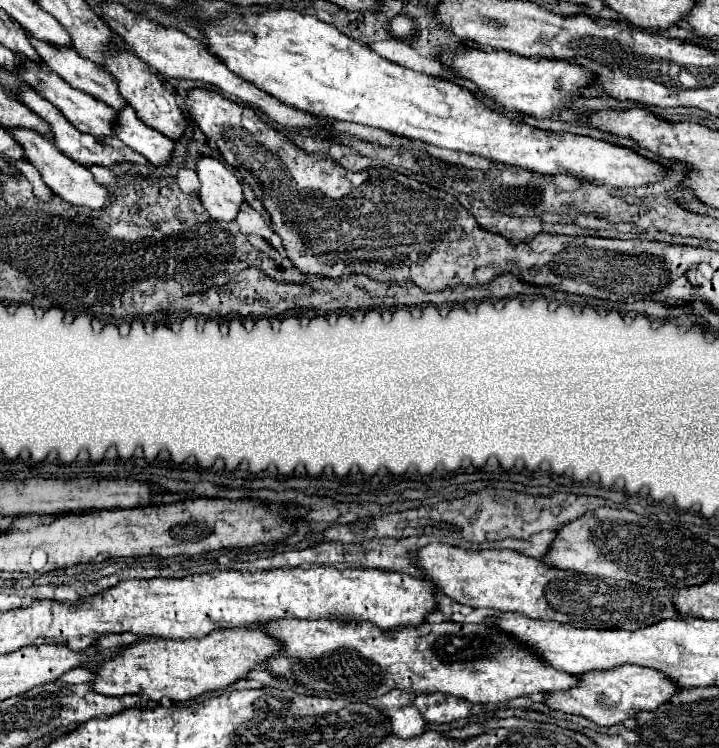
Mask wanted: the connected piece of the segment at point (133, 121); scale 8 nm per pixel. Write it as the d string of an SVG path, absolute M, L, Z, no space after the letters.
M125 106L117 112L119 124L115 124L115 136L123 140L129 148L145 156L151 164L167 164L173 152L173 140L147 128L131 106Z

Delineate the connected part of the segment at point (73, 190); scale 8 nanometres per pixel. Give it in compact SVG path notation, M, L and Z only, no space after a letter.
M5 128L5 130L11 132L11 136L15 136L15 142L21 144L21 148L23 148L27 160L41 172L43 182L45 182L57 196L61 196L63 200L67 200L69 204L73 204L73 206L87 206L87 208L97 208L97 210L99 210L99 208L107 206L107 204L113 200L111 194L109 194L101 184L95 182L93 174L91 174L85 166L75 164L71 158L67 158L65 154L61 154L61 152L53 146L53 142L51 142L49 138L39 136L37 132L31 132L29 128Z

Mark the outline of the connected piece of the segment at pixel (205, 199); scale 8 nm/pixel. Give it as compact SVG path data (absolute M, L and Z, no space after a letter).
M207 154L199 156L195 172L201 182L197 198L201 200L209 216L227 222L235 220L239 206L243 202L243 194L241 194L241 184L233 176L233 172L227 170L217 158Z

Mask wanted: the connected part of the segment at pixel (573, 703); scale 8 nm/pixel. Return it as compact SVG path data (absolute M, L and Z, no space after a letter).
M623 664L605 672L581 674L579 686L567 692L549 694L545 704L551 706L553 710L585 716L599 726L613 726L629 718L635 718L635 712L645 712L645 710L649 712L649 710L659 708L659 704L665 704L671 696L675 696L675 692L681 692L679 684L675 684L675 680L671 680L669 676L663 676L663 672L655 668Z

